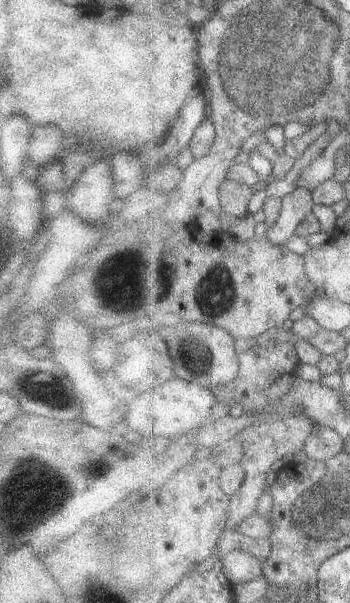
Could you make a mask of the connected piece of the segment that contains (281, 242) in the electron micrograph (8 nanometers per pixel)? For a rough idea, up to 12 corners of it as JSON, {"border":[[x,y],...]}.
{"border":[[297,188],[284,197],[278,224],[264,235],[286,246],[314,212],[313,192]]}

